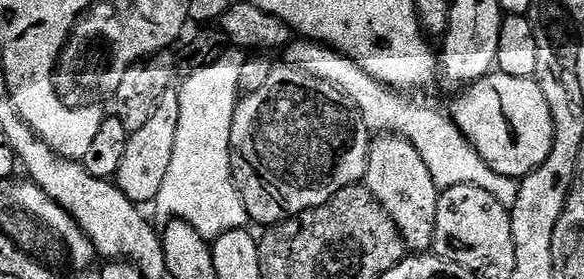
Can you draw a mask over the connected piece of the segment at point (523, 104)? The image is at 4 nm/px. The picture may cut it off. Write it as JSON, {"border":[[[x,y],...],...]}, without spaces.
{"border":[[[502,73],[486,75],[484,79],[472,82],[466,88],[464,95],[455,99],[455,104],[449,110],[450,118],[454,120],[461,133],[481,153],[481,157],[497,173],[510,179],[522,179],[533,173],[549,157],[549,149],[553,149],[553,113],[549,113],[549,101],[545,101],[545,93],[541,93],[541,85],[534,78],[509,77]]]}

